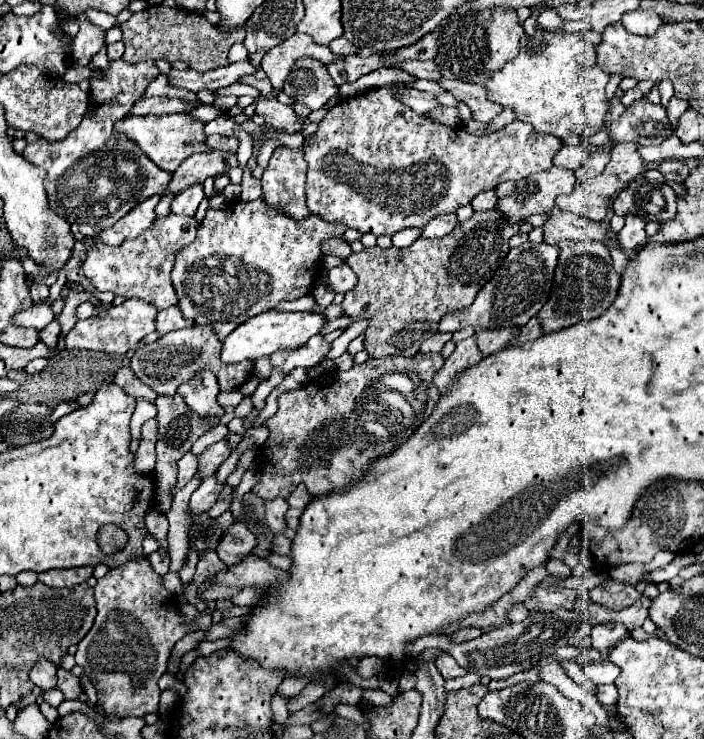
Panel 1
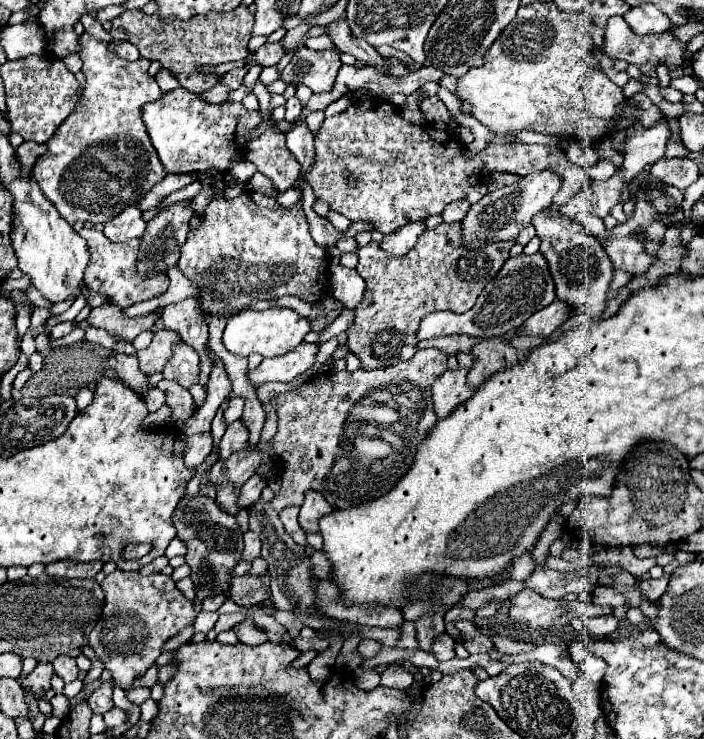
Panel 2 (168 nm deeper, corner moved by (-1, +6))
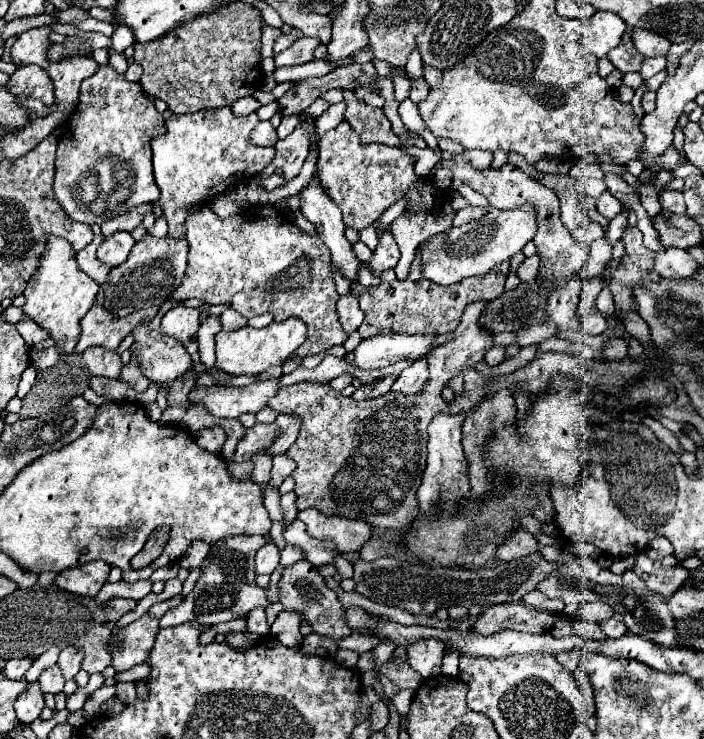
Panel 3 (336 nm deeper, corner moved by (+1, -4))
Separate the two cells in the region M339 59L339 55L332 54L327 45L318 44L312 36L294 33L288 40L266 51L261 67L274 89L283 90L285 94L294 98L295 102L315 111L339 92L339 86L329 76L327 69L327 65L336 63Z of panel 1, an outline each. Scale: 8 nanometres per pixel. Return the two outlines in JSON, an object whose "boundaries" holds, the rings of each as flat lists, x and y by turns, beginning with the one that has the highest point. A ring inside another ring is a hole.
{"boundaries":[[[294,33,288,40,266,51,262,58,262,70,266,72,274,89,283,89,285,76,288,76,297,58,303,56,320,60,325,65,336,63,340,59,339,55,332,54,327,45,315,42,312,36]],[[303,56,297,58,288,76,285,76,282,90,294,98,295,102,315,111,339,92,338,87,329,76,327,65]]]}

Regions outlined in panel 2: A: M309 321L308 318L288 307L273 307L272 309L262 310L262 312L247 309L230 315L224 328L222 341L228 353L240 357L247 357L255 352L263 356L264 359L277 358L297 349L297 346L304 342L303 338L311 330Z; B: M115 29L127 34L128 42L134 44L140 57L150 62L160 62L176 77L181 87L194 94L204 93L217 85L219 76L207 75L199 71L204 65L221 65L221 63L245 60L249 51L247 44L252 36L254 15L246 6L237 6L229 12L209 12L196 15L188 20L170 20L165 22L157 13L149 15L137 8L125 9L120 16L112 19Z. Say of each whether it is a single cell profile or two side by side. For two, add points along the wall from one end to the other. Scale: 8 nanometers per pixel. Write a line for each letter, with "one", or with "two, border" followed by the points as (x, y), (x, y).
A: one
B: one

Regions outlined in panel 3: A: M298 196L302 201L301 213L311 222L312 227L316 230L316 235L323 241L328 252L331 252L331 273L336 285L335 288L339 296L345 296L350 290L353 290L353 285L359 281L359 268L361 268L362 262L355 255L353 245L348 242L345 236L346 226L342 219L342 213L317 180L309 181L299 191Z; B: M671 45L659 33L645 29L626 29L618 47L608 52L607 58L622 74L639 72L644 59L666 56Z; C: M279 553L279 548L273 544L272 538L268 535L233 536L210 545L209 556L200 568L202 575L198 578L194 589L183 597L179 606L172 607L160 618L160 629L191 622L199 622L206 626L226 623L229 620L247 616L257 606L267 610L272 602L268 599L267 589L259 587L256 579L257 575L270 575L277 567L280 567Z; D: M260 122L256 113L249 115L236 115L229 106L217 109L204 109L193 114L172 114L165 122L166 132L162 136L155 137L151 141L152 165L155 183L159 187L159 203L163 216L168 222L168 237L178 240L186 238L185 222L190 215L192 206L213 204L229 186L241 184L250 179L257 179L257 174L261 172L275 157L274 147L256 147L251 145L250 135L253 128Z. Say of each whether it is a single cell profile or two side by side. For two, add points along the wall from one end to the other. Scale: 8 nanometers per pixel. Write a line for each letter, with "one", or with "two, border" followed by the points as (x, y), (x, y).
A: two, border (332, 264), (348, 281), (350, 289)
B: two, border (632, 31), (631, 39), (634, 48), (644, 58)
C: two, border (272, 541), (264, 544), (254, 555), (255, 571), (257, 574)
D: one

